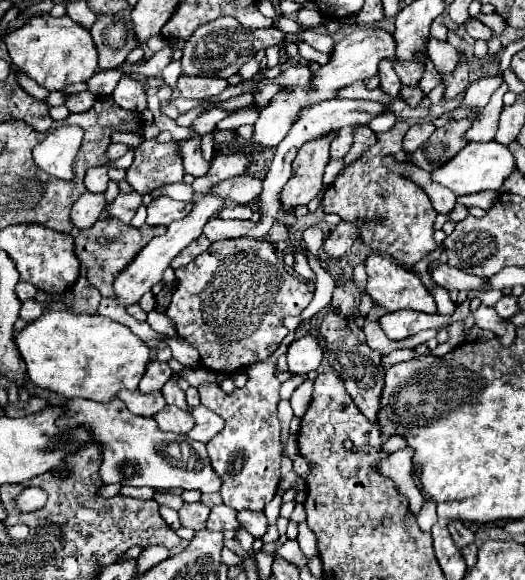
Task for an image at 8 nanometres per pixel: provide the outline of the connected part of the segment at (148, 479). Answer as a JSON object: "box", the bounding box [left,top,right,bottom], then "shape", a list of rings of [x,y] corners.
{"box":[59,396,223,494],"shape":[[[113,396],[107,404],[79,398],[67,402],[65,406],[67,410],[75,410],[75,416],[69,418],[63,414],[63,422],[59,422],[59,426],[73,428],[85,424],[93,432],[93,440],[103,446],[103,464],[99,474],[105,484],[149,486],[155,490],[183,488],[199,490],[203,494],[221,488],[223,482],[211,468],[205,444],[195,442],[189,436],[159,430],[153,418],[131,414],[117,396]]]}

